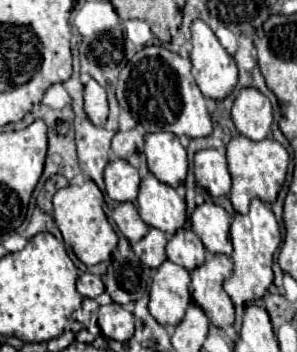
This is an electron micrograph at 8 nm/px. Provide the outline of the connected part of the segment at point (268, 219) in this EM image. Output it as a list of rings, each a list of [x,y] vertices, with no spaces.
[[[257,198],[251,202],[251,210],[249,214],[241,216],[237,214],[231,222],[231,242],[233,242],[233,276],[225,282],[225,292],[229,294],[229,298],[233,300],[235,306],[245,306],[249,302],[261,300],[263,294],[269,290],[269,286],[273,284],[273,254],[281,244],[281,232],[279,232],[279,224],[271,212],[269,206],[265,206],[263,202],[259,202]]]

